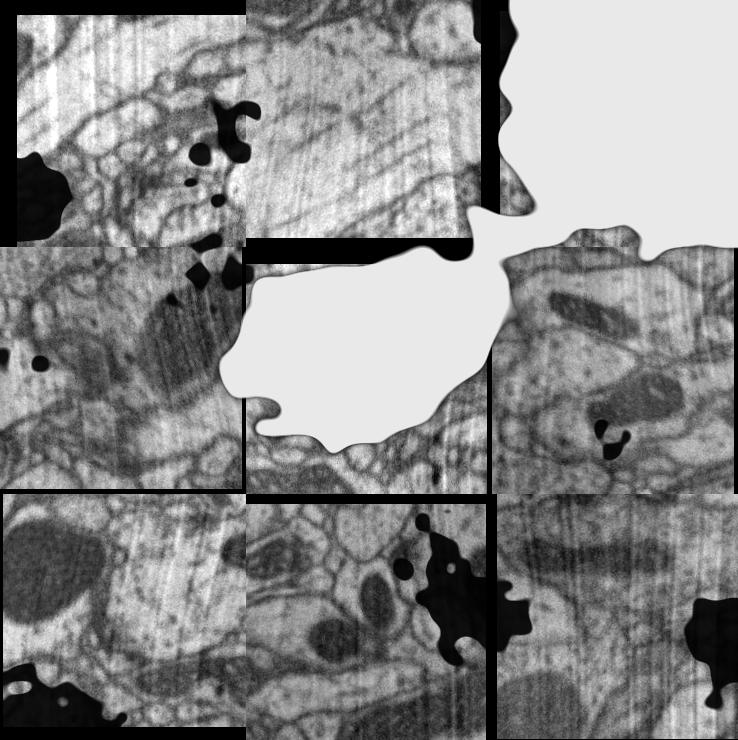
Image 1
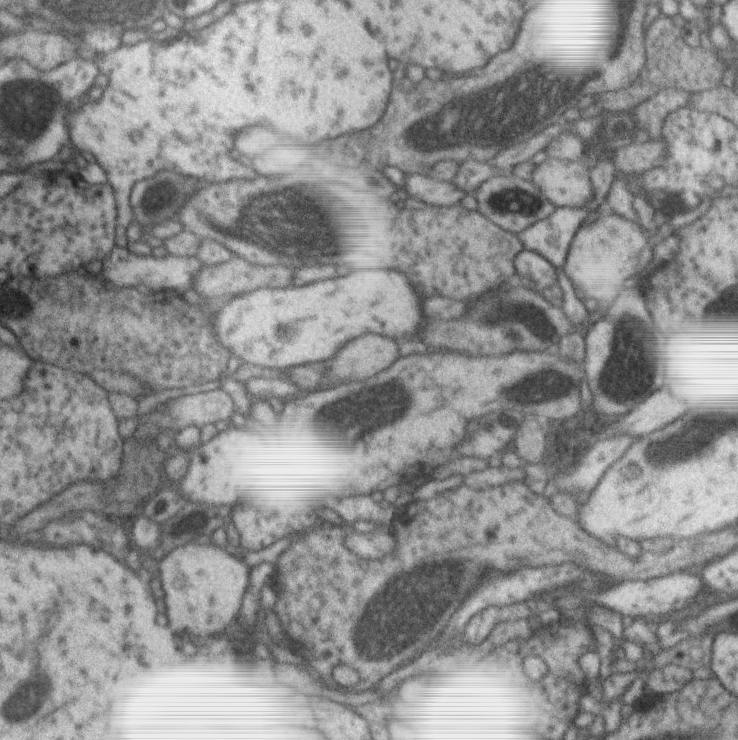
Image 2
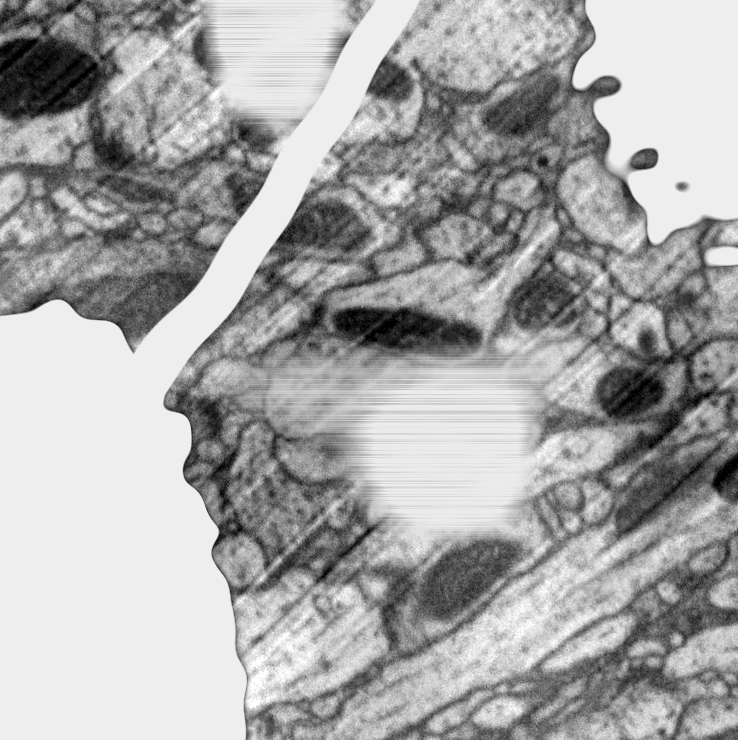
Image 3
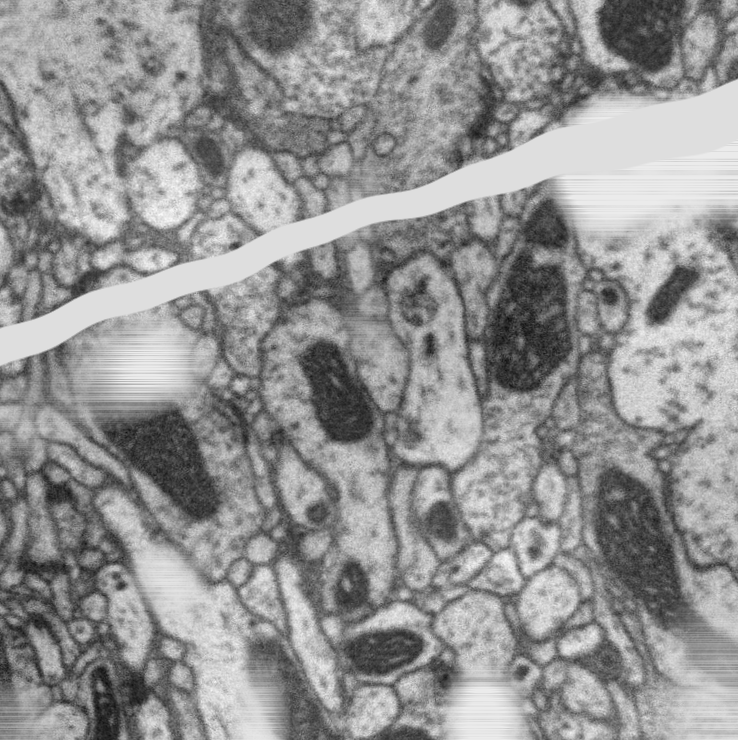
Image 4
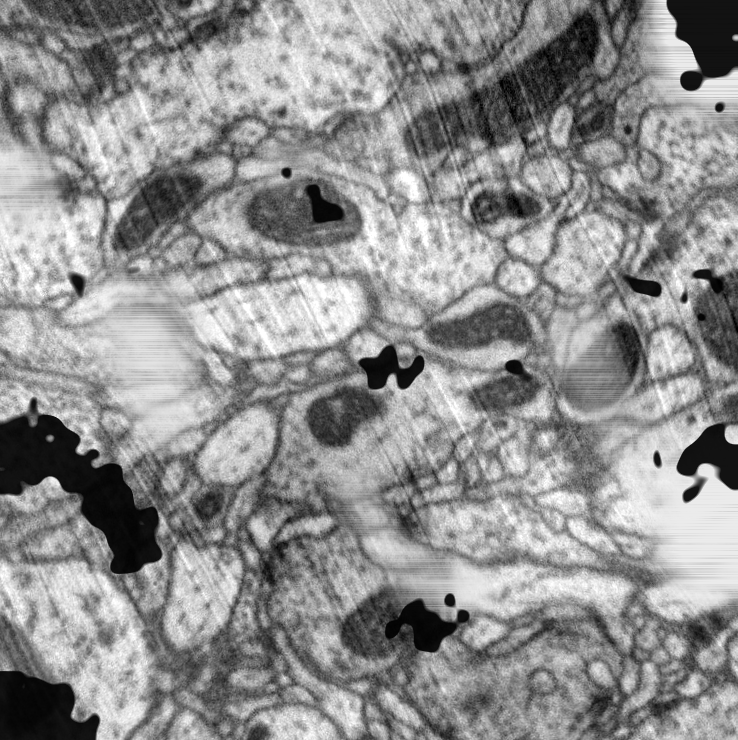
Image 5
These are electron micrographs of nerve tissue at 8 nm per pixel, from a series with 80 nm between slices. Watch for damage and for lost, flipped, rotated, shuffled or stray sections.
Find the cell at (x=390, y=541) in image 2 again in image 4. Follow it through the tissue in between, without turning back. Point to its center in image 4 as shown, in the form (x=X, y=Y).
(x=206, y=352)

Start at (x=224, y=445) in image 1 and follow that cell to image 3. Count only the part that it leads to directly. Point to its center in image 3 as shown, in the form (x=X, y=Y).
(x=441, y=721)

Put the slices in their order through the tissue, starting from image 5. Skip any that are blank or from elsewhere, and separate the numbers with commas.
5, 2, 4, 1, 3

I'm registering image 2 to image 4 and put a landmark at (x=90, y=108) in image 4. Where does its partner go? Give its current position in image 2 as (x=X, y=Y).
(x=144, y=652)

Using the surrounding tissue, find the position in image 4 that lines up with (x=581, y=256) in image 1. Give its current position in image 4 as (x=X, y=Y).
(x=485, y=366)

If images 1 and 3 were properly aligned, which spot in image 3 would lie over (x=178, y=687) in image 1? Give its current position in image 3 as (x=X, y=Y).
(x=171, y=199)

